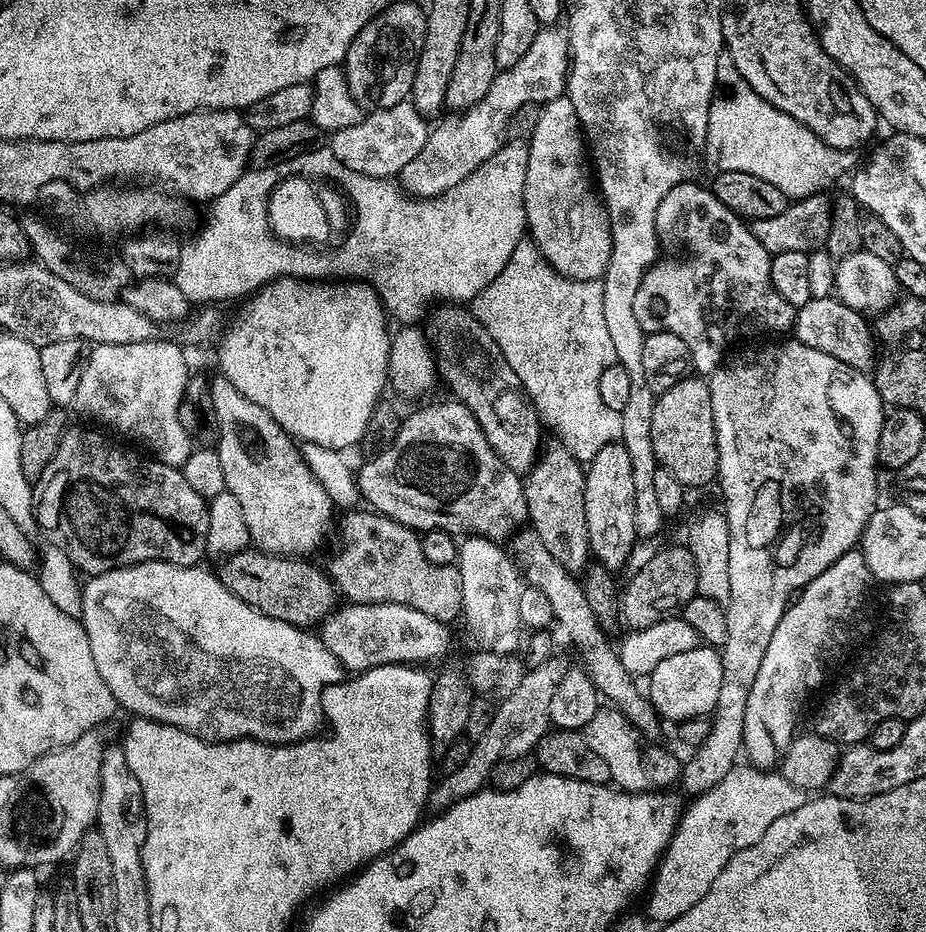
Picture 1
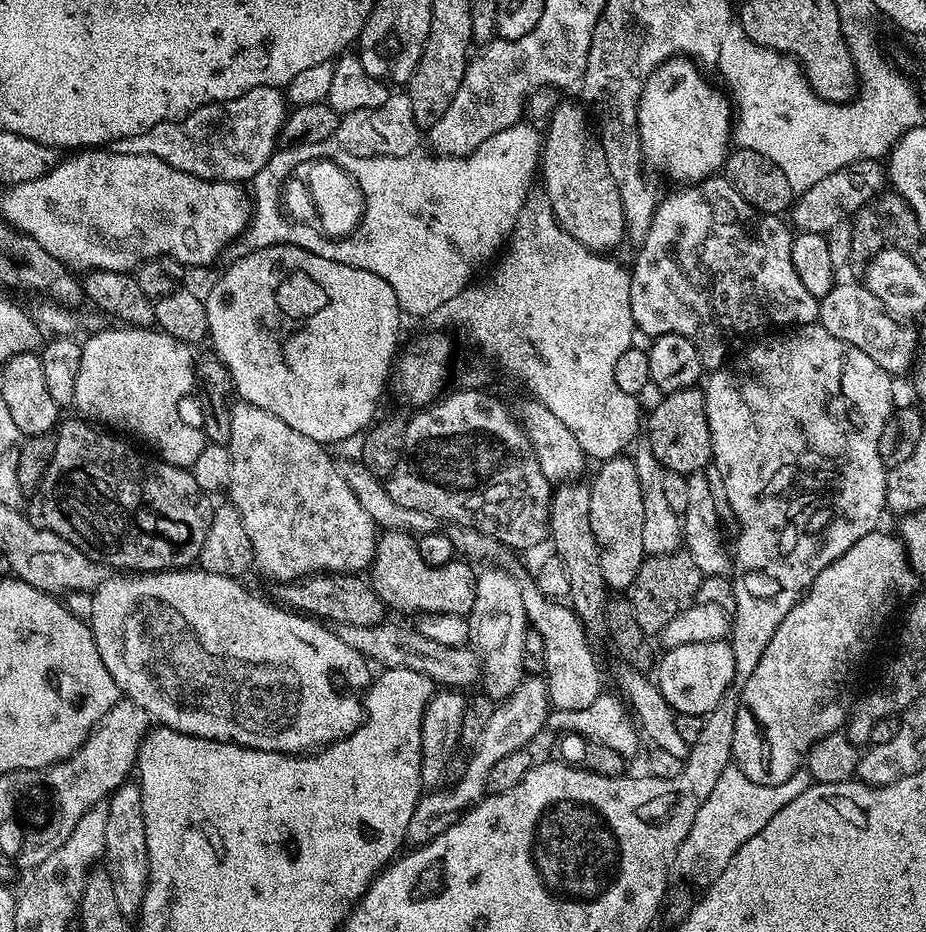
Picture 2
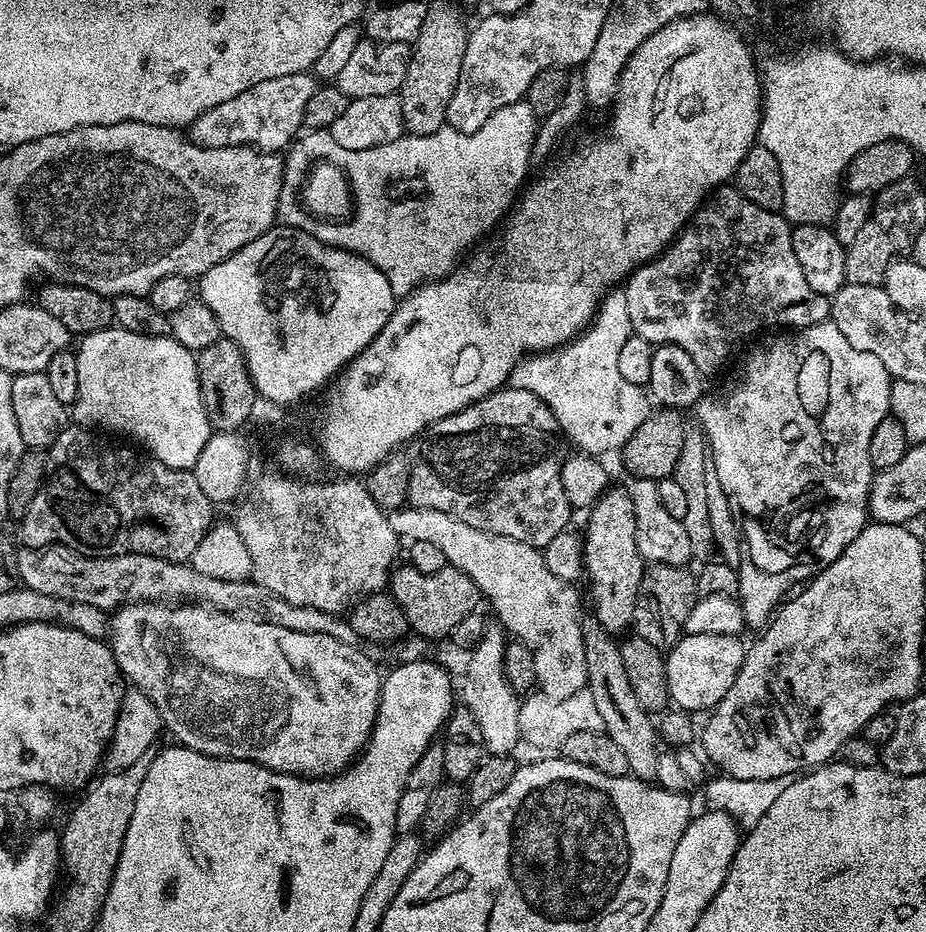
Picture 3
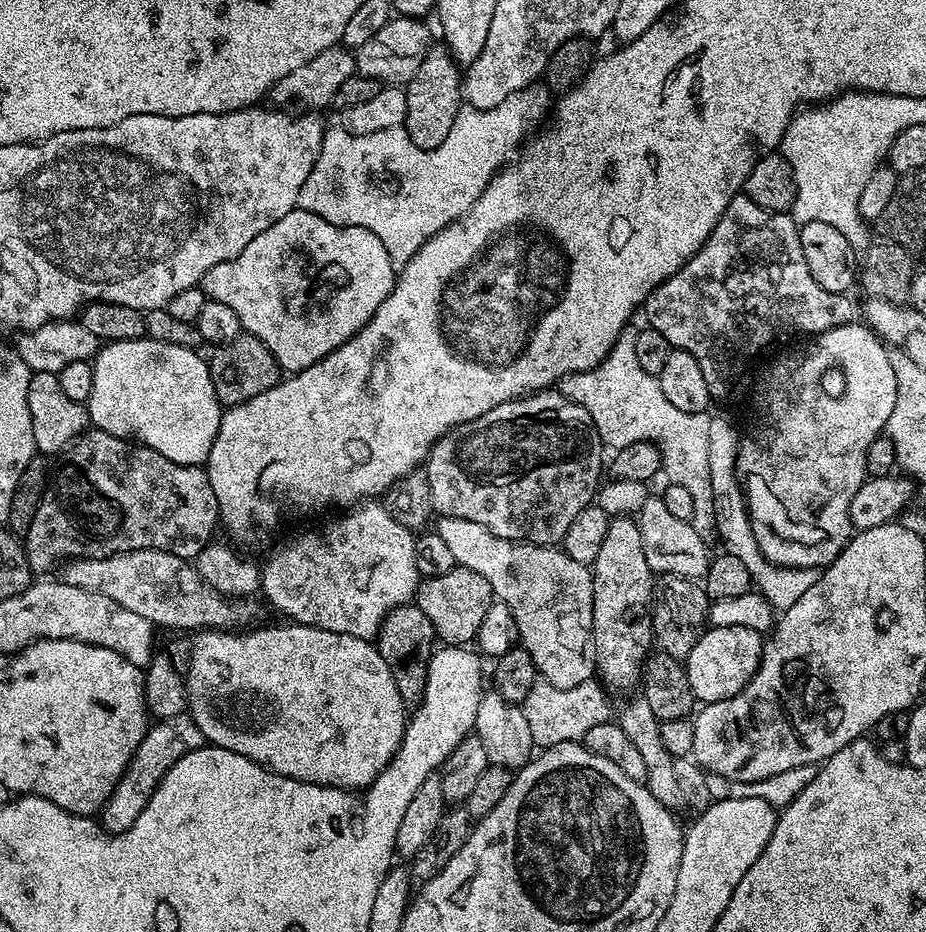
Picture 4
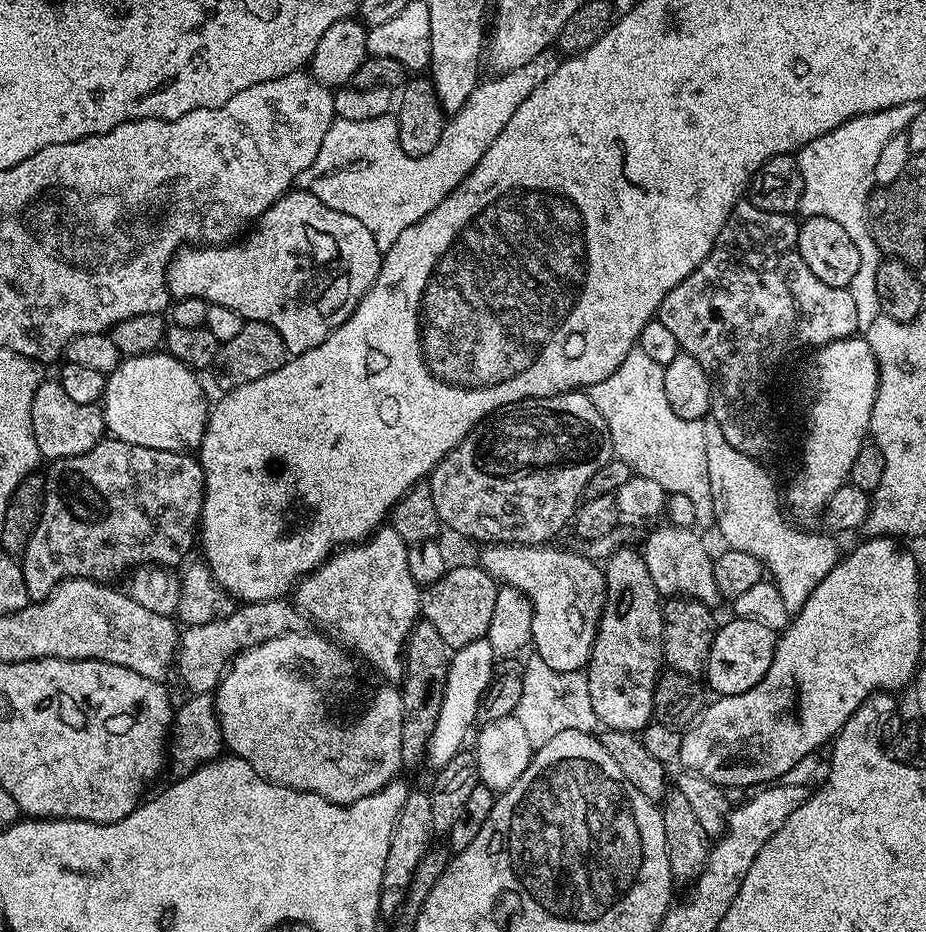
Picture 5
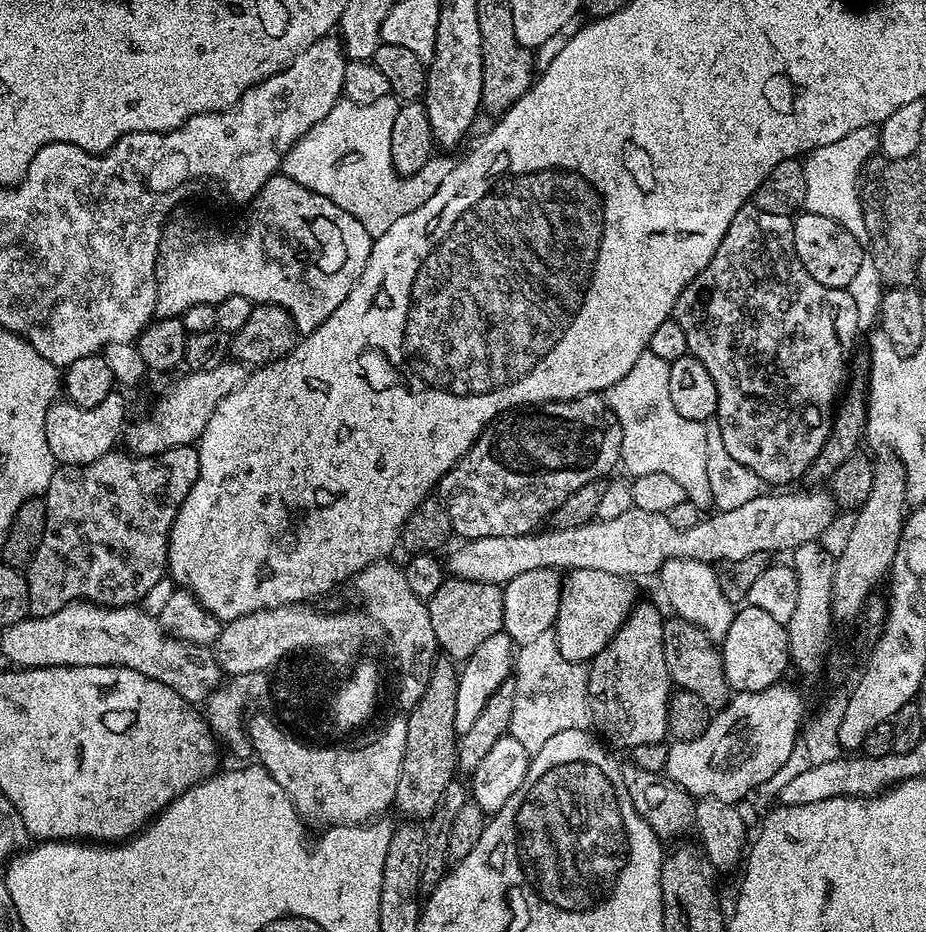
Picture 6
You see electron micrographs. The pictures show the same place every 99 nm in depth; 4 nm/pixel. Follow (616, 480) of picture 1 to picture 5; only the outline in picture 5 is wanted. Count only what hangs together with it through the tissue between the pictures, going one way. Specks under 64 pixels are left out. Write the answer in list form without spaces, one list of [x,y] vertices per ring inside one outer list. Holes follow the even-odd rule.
[[[620,548],[608,564],[603,565],[604,581],[604,613],[600,615],[600,626],[596,631],[592,656],[586,665],[586,675],[590,686],[590,703],[594,705],[597,721],[605,729],[614,732],[630,732],[640,734],[654,720],[654,694],[656,683],[660,681],[660,673],[665,667],[662,650],[662,597],[654,586],[654,578],[650,578],[650,570],[646,570],[646,562],[639,551],[632,548]]]

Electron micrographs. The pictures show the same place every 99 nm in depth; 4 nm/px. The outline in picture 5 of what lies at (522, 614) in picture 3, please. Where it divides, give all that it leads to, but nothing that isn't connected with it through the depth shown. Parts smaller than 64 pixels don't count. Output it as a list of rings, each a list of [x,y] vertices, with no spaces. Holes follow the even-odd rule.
[[[489,543],[480,552],[479,567],[484,568],[498,582],[503,582],[507,587],[519,588],[521,592],[525,592],[532,603],[532,613],[534,614],[534,622],[532,623],[532,644],[536,648],[535,655],[542,661],[546,662],[546,666],[550,666],[552,670],[559,672],[579,672],[587,665],[588,659],[592,656],[592,647],[594,646],[594,638],[596,631],[600,626],[600,615],[604,613],[604,591],[606,590],[606,582],[604,581],[603,567],[598,563],[595,564],[588,556],[579,556],[576,552],[567,552],[564,548],[552,548],[556,546],[521,546],[519,544],[494,544]]]

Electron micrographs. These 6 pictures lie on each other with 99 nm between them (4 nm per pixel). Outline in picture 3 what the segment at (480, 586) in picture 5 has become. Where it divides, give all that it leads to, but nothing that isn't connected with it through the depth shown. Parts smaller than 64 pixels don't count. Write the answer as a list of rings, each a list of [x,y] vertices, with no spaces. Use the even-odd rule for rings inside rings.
[[[449,566],[438,574],[422,574],[417,568],[403,567],[397,567],[390,578],[390,595],[403,606],[415,635],[429,642],[451,637],[456,627],[481,607],[480,587],[465,572]]]

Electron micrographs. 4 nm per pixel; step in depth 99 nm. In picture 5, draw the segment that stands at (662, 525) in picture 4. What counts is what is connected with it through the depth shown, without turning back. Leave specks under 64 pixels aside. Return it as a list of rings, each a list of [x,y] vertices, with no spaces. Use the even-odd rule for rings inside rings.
[[[663,527],[654,529],[642,547],[646,570],[650,570],[650,578],[654,578],[654,586],[660,591],[661,597],[697,600],[709,606],[715,605],[715,600],[719,601],[721,594],[718,586],[714,586],[713,557],[708,556],[707,550],[700,545],[693,529]]]

